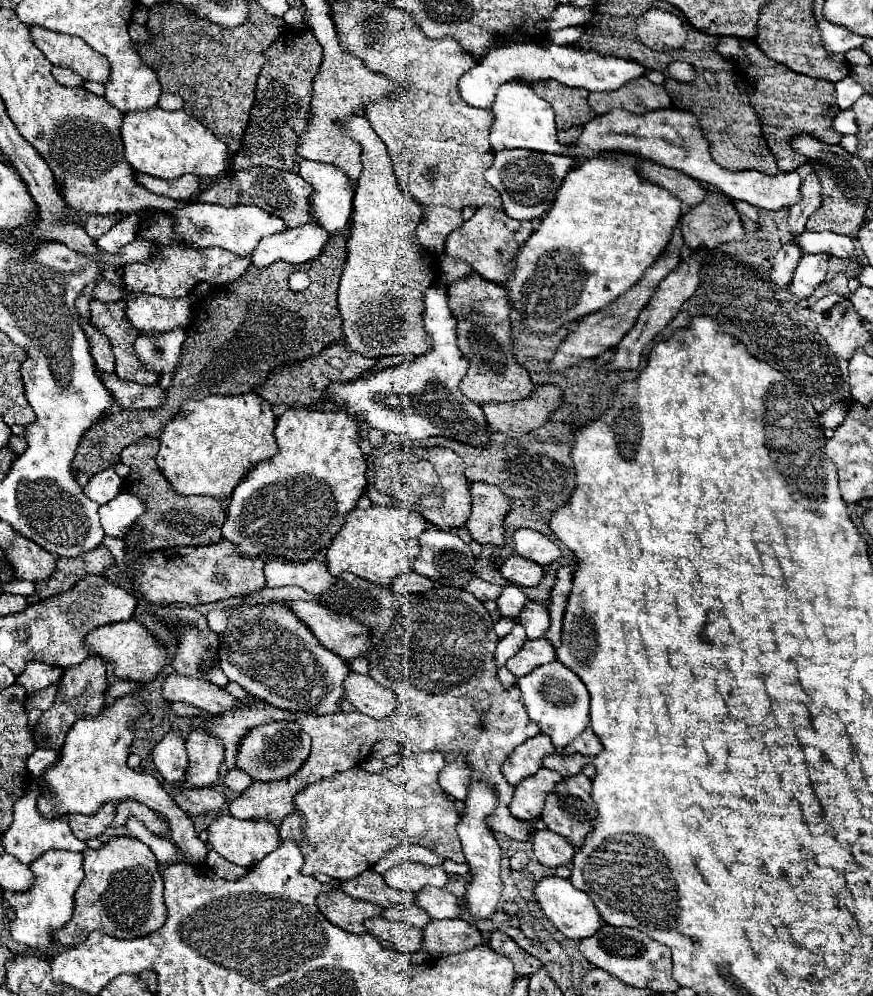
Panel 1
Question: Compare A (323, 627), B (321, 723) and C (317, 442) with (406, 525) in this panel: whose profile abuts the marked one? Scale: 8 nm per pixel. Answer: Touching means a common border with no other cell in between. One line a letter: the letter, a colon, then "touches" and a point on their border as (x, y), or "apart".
A: apart
B: touches (354, 575)
C: touches (341, 528)

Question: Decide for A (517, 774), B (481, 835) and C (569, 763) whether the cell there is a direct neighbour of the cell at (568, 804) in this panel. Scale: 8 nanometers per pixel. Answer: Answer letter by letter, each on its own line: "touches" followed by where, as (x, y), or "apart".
A: apart
B: apart
C: touches (572, 775)

